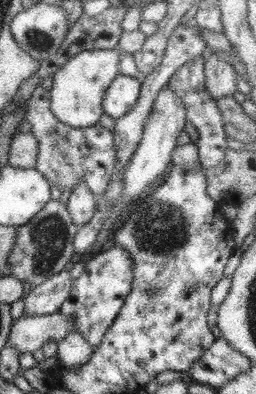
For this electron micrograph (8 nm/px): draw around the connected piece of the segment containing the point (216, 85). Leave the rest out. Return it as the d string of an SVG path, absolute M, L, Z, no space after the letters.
M212 54L204 65L205 79L204 86L210 92L210 96L218 101L222 96L230 96L236 91L236 79L238 75L236 70L230 65L230 62L218 58Z

